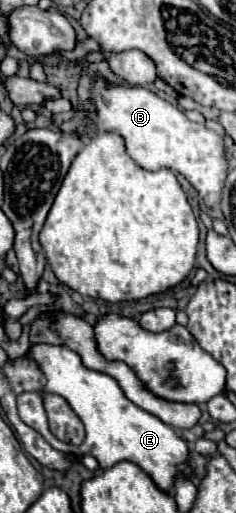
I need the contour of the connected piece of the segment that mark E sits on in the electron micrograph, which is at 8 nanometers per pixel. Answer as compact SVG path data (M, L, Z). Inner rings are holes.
M31 344L29 350L27 350L27 358L35 360L39 370L45 374L45 378L47 378L45 392L53 392L53 394L63 396L67 400L67 404L71 406L71 410L81 418L81 422L85 426L83 444L79 444L79 446L65 444L49 432L47 416L45 416L39 394L21 396L21 402L17 400L17 410L19 410L21 420L27 426L35 428L55 450L71 452L71 454L77 454L77 456L91 454L93 458L97 458L101 470L107 470L107 468L115 466L115 462L123 462L123 460L135 462L157 482L159 488L163 488L167 492L171 492L177 472L185 472L187 476L191 474L191 470L187 466L187 454L189 454L187 442L181 440L157 416L153 416L153 414L141 410L139 406L135 406L123 394L123 390L119 388L119 384L111 376L85 368L79 354L75 354L73 350L69 350L63 344L61 346Z

